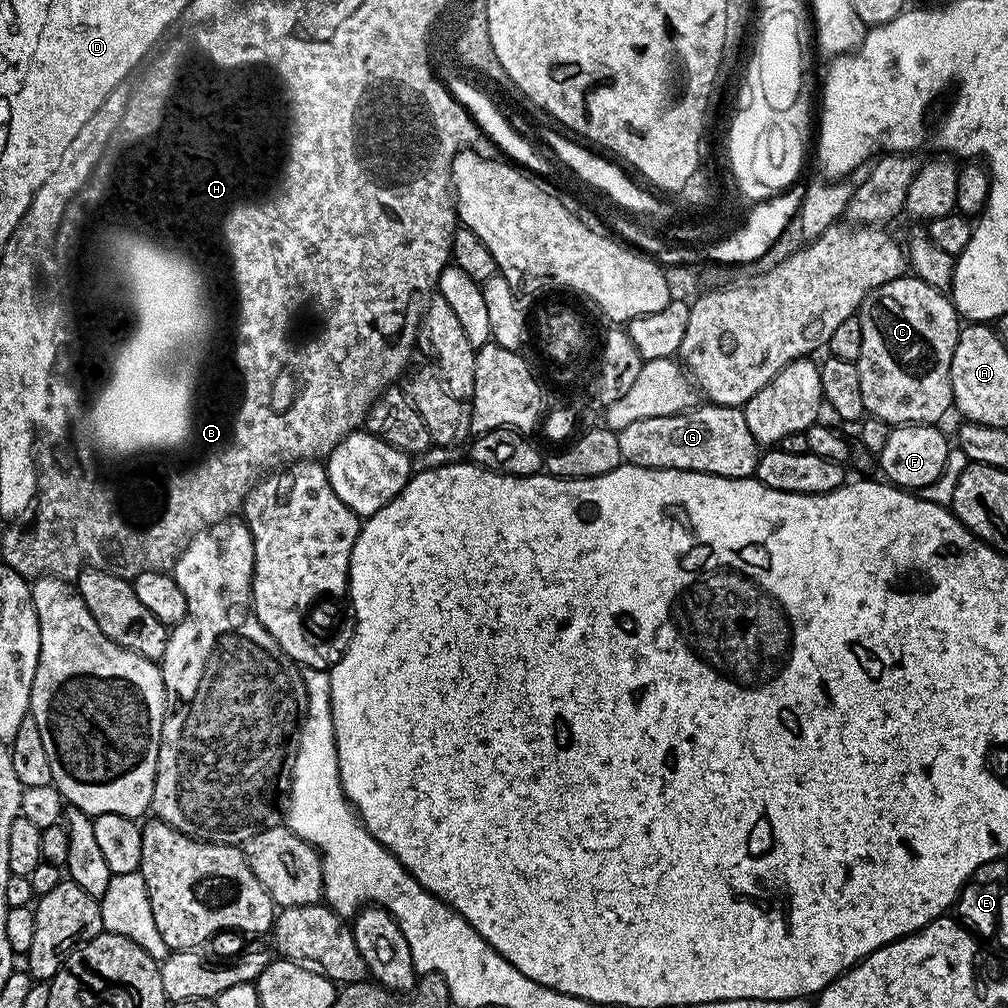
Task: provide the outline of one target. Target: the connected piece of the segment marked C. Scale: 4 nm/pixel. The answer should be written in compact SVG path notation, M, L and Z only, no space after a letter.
M913 274L878 286L864 296L860 304L862 354L856 359L858 378L862 382L862 402L865 413L885 420L890 426L901 424L935 424L953 407L950 362L962 327L961 317L943 291L927 285Z

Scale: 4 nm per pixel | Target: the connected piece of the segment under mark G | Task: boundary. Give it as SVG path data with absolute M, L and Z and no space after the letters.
M711 402L701 403L687 412L630 422L630 426L616 432L616 437L620 459L625 464L705 472L731 480L749 479L756 471L761 453L754 434L750 434L750 426L746 426L743 407Z

